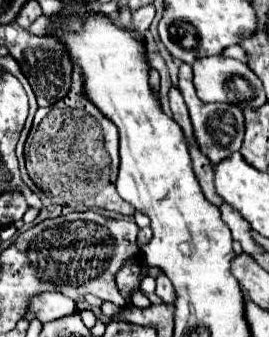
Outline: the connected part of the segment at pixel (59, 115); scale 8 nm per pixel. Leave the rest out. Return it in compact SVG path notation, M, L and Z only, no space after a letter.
M74 68L72 72L72 86L70 92L66 94L66 98L58 100L50 112L44 112L44 108L40 112L36 112L34 116L34 128L26 140L26 148L40 148L36 154L38 156L28 156L26 164L28 170L32 174L34 184L54 202L54 204L62 204L62 206L88 206L88 208L106 208L106 210L114 210L120 214L134 214L134 208L120 198L120 194L116 192L116 182L119 168L119 134L116 126L102 114L98 112L98 108L92 102L86 102L84 94L82 94L82 74L78 68Z

